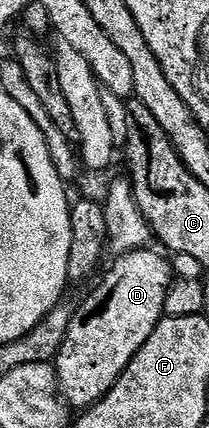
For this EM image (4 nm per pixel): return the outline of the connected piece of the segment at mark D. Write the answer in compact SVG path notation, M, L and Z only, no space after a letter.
M152 248L137 249L133 253L122 253L116 258L117 262L109 269L105 278L100 278L101 286L80 306L76 306L71 327L67 327L67 339L63 347L57 352L55 368L57 370L57 384L61 390L65 404L77 411L84 411L97 401L102 401L115 387L115 383L123 375L123 371L135 359L135 355L147 343L149 336L161 318L165 316L165 304L169 289L174 283L175 274L170 258L160 257L152 253Z

